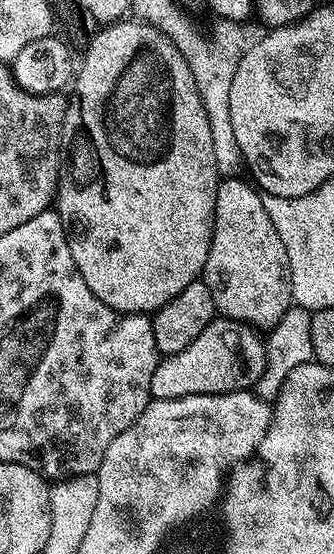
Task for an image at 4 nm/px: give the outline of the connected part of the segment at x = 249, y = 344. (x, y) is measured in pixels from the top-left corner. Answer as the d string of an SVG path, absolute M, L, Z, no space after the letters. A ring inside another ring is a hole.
M216 316L182 352L160 357L151 381L152 399L184 398L198 394L228 394L251 390L266 365L264 339L244 322Z

